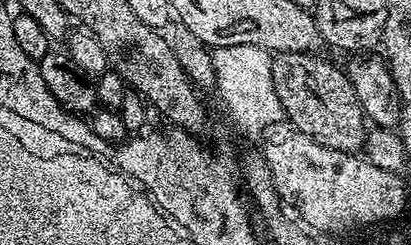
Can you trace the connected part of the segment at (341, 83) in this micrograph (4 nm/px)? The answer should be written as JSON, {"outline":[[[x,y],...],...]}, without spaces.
{"outline":[[[310,52],[278,53],[272,59],[272,83],[282,113],[290,125],[325,147],[347,153],[360,151],[364,147],[367,119],[354,88],[340,67],[319,56]]]}

